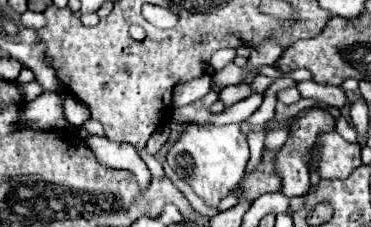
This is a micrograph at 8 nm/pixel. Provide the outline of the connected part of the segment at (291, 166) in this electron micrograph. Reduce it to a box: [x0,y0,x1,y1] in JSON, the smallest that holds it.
[275,110,335,197]

